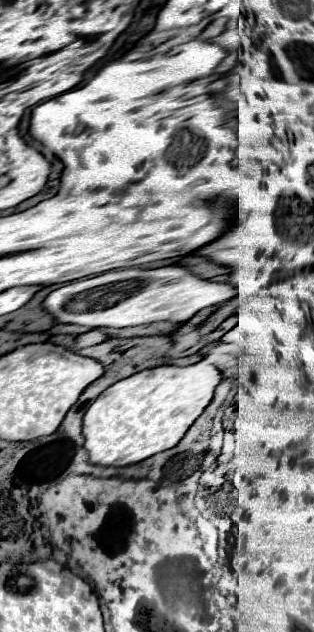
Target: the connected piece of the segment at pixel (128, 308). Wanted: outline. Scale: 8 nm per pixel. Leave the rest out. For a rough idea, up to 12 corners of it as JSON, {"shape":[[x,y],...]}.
{"shape":[[185,267],[115,269],[51,291],[57,323],[189,321],[237,295]]}

